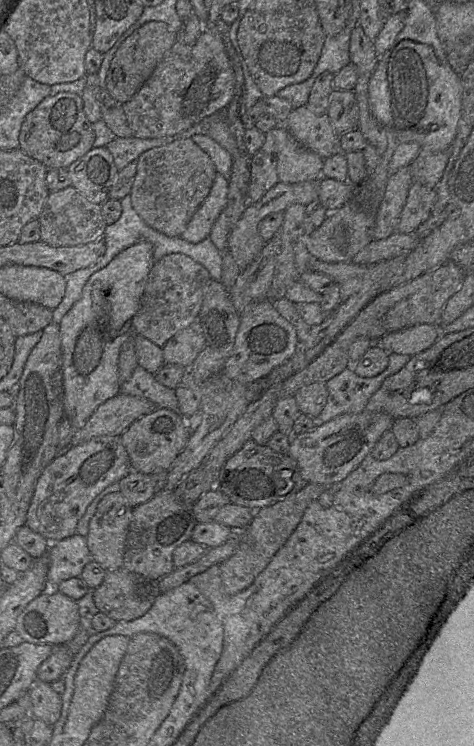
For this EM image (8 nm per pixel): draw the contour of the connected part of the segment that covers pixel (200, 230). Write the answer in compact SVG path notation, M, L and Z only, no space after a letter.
M217 173L209 194L191 217L180 238L190 243L208 238L215 220L226 207L227 187L228 178Z

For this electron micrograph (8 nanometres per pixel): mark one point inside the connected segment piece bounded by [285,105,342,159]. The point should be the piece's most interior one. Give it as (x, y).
(315, 132)

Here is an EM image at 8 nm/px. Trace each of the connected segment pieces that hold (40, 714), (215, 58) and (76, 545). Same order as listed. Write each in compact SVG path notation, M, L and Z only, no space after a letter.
M37 681L29 690L32 715L53 726L61 715L62 698L52 689L51 684Z
M203 29L193 45L176 41L134 96L121 106L132 136L170 137L222 112L231 101L234 83L234 72L221 34Z
M78 533L49 543L46 556L49 560L47 581L51 589L67 579L80 577L85 565L93 560L86 537Z

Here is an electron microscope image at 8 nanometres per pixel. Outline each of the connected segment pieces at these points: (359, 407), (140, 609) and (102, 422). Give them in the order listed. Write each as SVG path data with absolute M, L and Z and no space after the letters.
M388 353L386 369L376 377L362 378L357 376L352 365L329 379L326 383L327 401L321 413L315 417L315 426L341 415L355 415L365 411L371 396L380 388L383 381L397 373L411 356Z
M121 567L106 572L103 582L94 590L93 597L99 613L120 622L133 621L145 615L161 593L159 579Z
M119 392L116 396L97 407L86 424L79 430L73 429L64 416L59 423L60 451L64 451L70 446L84 443L94 437L120 436L133 422L155 409L157 409L157 406L147 399Z

